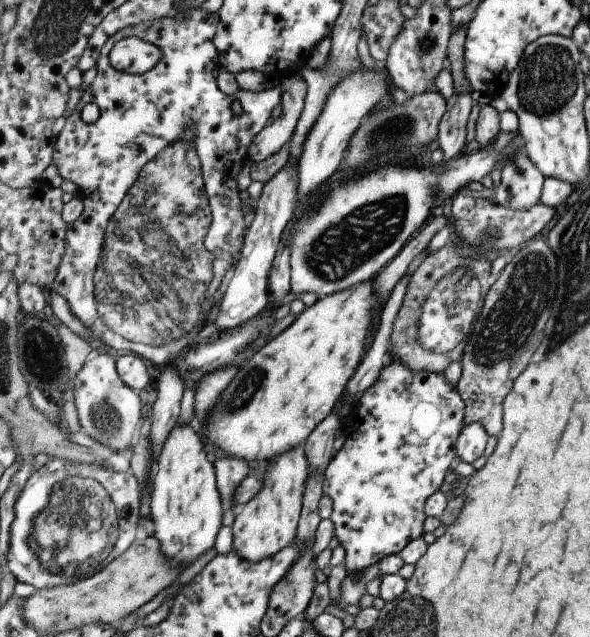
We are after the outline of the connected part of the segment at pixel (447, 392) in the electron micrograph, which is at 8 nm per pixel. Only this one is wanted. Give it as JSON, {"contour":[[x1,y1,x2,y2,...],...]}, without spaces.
{"contour":[[393,360,390,366,386,366,380,374,379,380,376,380,370,390,364,393,354,406,358,412,362,412,362,419,359,419,357,430,349,436,346,436,345,444,342,449,337,452,335,458,330,462,326,472,326,480,324,480,324,493,334,504,331,521,335,526,335,536,346,546,346,566,349,572,362,573,368,566,379,564,384,558,390,557,392,554,401,554,410,542,417,540,424,533,424,522,426,522,426,504,434,494,445,489,444,478,448,474,448,469,454,467,454,458,458,457,457,443,465,430,465,411,466,404,462,400,462,396,458,389,452,386,446,380,445,373,414,372,410,370,406,364,402,366,400,360]]}

